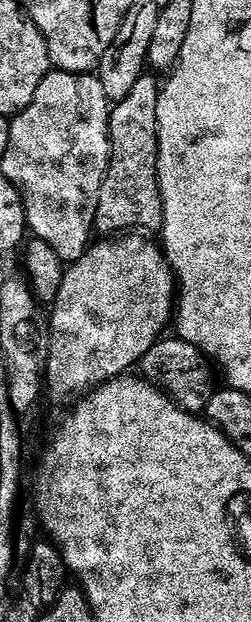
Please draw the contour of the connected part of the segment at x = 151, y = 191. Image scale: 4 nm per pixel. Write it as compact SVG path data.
M145 73L134 81L126 97L115 100L108 113L108 136L112 152L102 185L98 189L98 209L95 230L100 233L120 233L140 227L159 228L164 221L162 193L158 185L158 97L157 76Z

